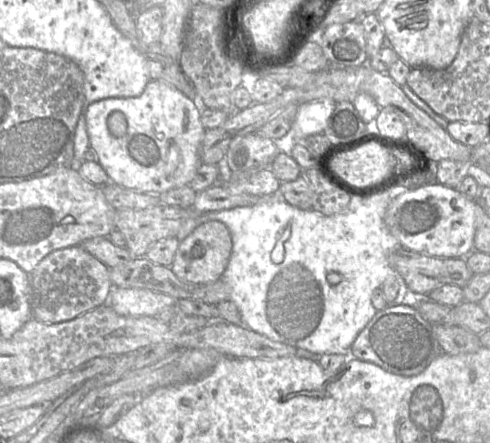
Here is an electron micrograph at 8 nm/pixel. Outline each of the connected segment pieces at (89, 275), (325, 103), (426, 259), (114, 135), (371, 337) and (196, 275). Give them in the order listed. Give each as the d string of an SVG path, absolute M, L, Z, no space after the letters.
M81 246L51 252L29 275L32 318L46 324L70 321L106 304L112 290L110 269Z
M317 99L300 104L289 131L289 140L323 133L335 105L332 99Z
M399 248L390 255L390 265L416 296L428 296L434 289L446 284L464 288L474 275L467 266L466 258L433 257L406 248Z
M150 80L140 96L127 98L105 98L89 105L86 112L86 129L89 137L89 146L97 155L97 162L107 173L109 180L114 184L137 192L160 194L167 190L189 185L198 168L201 166L200 148L205 136L205 128L200 120L200 112L192 99L174 86L164 81Z
M407 304L388 305L377 311L350 348L350 357L371 362L402 376L420 374L441 354L441 347L433 333L433 325L418 310Z
M207 221L180 241L170 268L177 278L185 283L213 283L222 277L228 265L231 251L231 235L225 224L218 221Z

